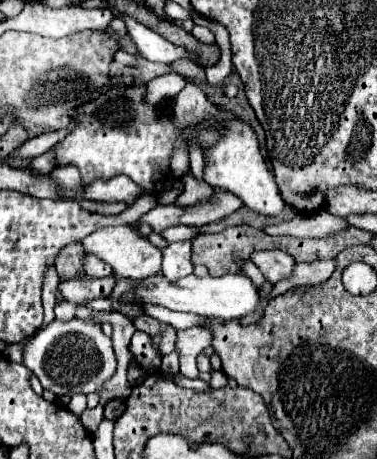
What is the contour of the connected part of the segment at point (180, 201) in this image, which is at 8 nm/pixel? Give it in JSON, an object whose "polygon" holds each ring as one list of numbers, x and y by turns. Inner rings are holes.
{"polygon":[[187,173,183,177,183,183,185,183,185,191,177,197,175,207,191,207,191,205,197,205,201,201,207,201,213,195,213,187,197,181,191,173]]}

